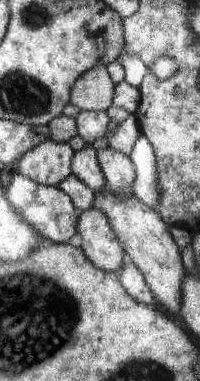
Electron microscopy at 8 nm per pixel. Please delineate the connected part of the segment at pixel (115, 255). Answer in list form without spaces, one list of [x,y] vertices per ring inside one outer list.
[[[98,206],[81,213],[79,230],[83,239],[81,248],[95,267],[109,273],[123,270],[127,260],[123,243]]]

